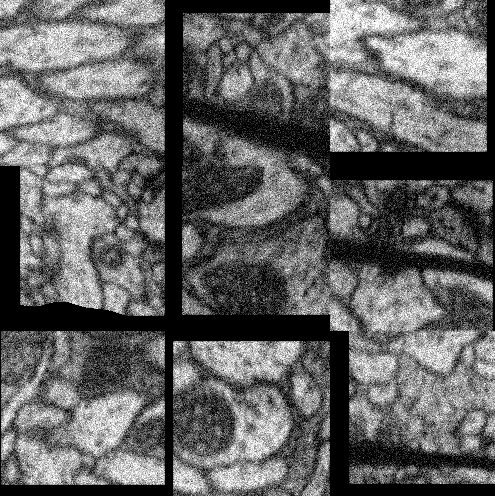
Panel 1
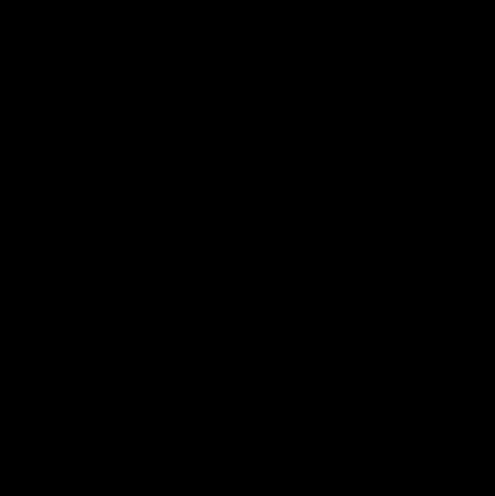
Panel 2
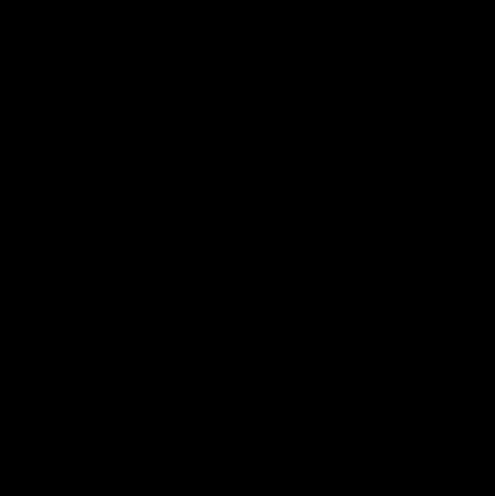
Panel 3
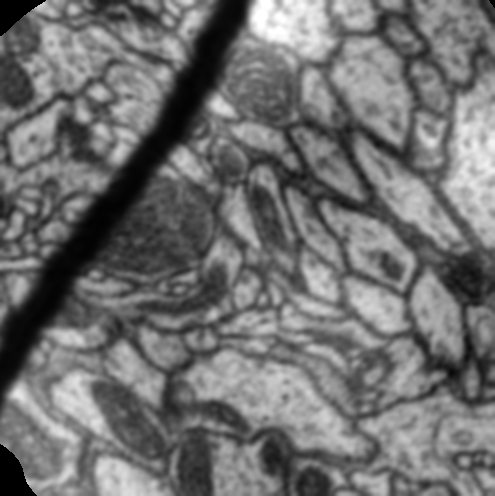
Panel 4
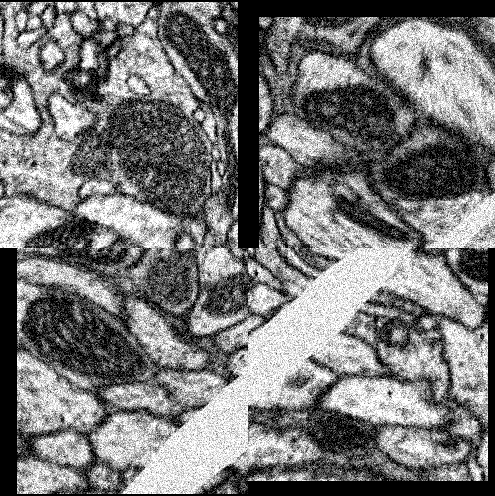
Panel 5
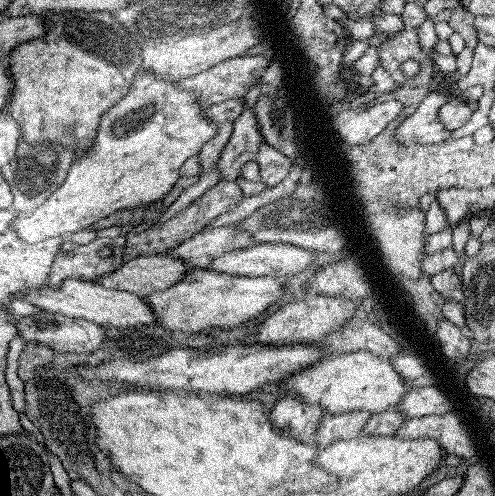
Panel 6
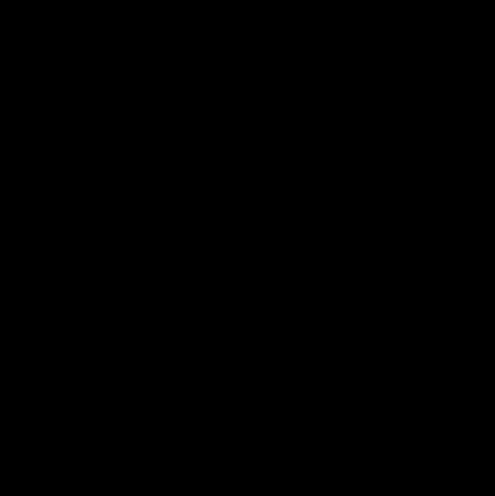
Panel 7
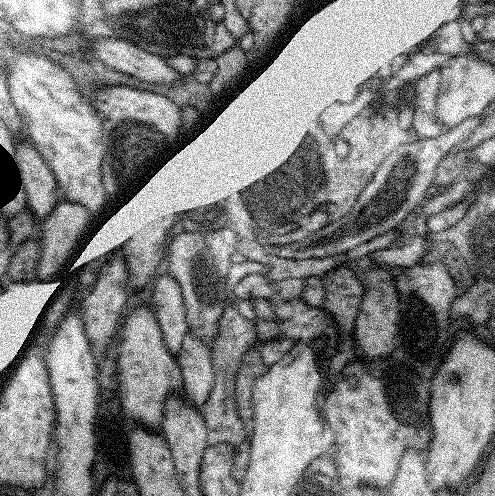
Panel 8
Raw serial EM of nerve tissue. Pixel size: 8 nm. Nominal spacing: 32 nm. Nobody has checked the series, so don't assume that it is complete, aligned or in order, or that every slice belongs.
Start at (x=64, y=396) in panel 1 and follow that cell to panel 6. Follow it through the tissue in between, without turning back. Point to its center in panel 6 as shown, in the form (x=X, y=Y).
(x=63, y=333)

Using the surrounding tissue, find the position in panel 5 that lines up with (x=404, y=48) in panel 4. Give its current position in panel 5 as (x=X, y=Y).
(x=108, y=473)

